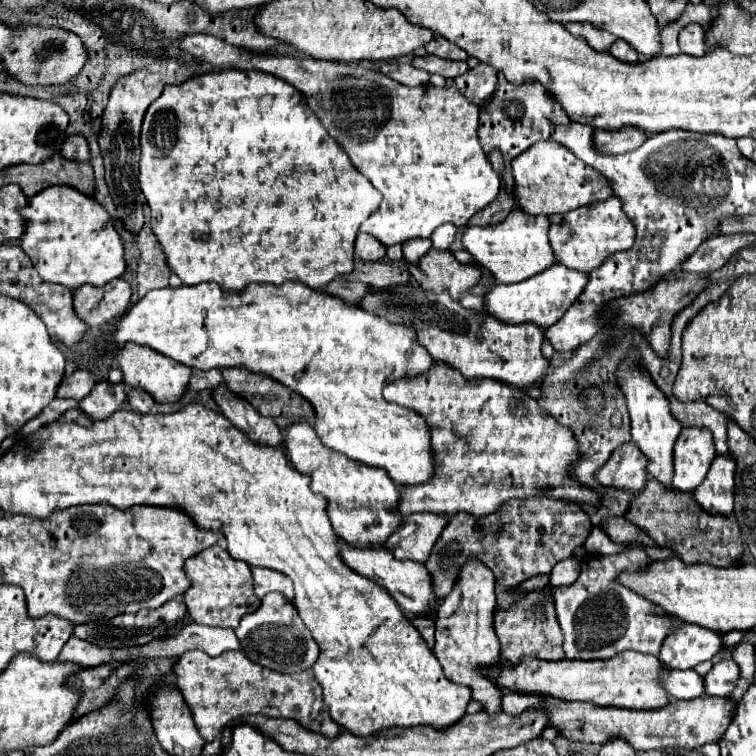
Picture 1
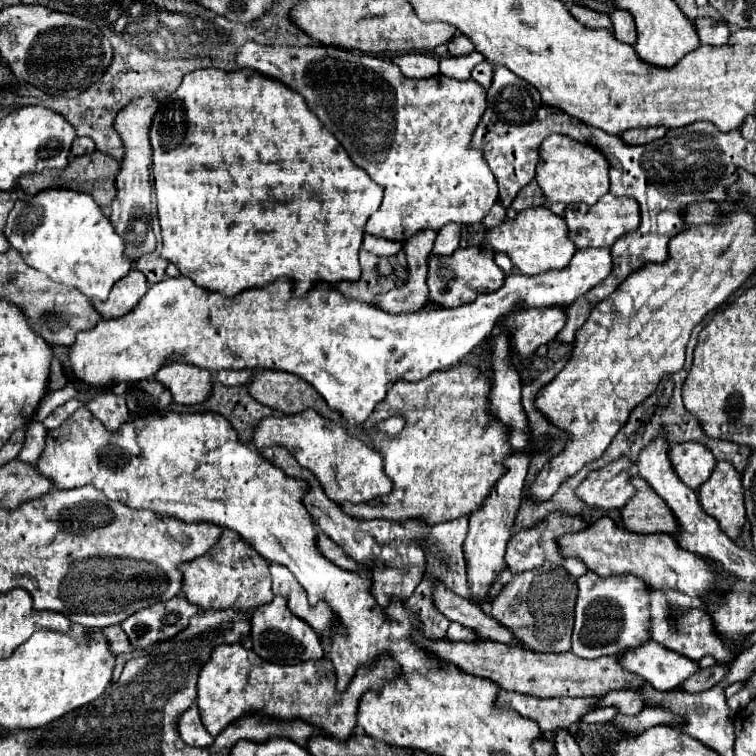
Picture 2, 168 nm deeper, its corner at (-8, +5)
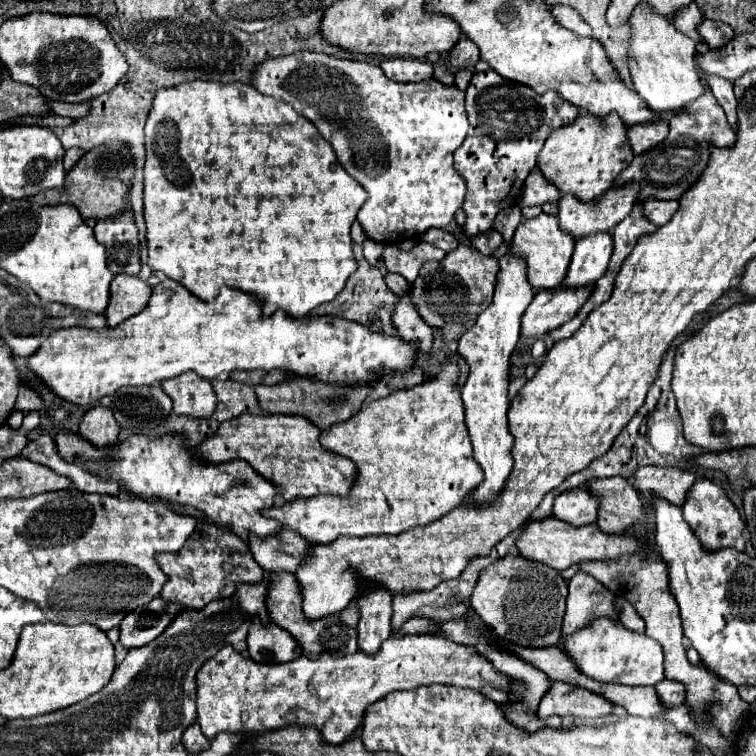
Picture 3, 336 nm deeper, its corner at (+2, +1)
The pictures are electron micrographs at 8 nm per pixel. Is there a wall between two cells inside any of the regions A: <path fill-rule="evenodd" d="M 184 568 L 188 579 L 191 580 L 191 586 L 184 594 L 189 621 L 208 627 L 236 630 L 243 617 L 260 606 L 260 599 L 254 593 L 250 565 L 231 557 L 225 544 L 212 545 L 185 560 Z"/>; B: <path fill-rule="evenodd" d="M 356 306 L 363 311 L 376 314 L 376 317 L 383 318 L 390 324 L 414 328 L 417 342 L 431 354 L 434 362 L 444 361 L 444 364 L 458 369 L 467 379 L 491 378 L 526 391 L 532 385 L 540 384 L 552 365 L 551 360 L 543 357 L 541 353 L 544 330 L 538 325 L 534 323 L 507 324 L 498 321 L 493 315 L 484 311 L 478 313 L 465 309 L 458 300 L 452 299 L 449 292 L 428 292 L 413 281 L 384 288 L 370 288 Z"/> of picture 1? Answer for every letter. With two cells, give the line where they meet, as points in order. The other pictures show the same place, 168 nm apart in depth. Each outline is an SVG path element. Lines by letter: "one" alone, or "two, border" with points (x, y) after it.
A: one
B: one

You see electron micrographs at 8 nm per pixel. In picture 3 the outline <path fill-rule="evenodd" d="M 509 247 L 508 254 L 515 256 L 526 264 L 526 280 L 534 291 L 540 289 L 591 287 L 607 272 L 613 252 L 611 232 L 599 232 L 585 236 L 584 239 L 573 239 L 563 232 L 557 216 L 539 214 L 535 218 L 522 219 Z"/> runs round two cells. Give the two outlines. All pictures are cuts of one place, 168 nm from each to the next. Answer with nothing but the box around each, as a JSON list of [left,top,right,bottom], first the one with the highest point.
[[507,213,576,291],[560,232,612,290]]

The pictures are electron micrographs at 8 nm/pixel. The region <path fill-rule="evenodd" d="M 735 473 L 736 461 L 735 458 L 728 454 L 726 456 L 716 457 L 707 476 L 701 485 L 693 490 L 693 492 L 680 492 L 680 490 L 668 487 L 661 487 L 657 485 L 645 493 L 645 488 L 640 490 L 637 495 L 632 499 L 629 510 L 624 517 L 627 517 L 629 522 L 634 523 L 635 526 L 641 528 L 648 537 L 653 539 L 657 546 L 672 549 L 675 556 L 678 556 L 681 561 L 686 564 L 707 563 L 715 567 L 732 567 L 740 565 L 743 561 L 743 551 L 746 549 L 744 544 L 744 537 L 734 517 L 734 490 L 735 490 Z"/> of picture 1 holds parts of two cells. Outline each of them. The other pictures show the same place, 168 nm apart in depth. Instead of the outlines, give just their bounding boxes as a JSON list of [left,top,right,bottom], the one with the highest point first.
[[692,454,735,516],[624,485,746,568]]

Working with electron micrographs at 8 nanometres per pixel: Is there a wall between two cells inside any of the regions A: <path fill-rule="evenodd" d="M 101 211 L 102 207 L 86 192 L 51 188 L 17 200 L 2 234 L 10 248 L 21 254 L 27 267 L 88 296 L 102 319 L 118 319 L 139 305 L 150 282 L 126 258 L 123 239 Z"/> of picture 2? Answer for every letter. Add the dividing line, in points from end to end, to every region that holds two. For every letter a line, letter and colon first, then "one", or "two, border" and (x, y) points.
A: two, border (132, 267), (113, 285), (104, 300), (92, 299)

